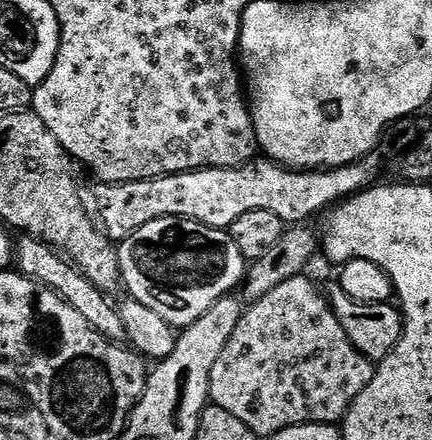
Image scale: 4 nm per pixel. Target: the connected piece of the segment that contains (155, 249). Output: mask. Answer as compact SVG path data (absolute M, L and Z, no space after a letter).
M181 216L174 218L158 218L154 222L146 222L134 234L119 241L120 279L123 287L128 287L127 295L131 299L142 302L146 310L154 310L158 318L166 318L166 322L177 330L189 328L214 302L233 290L241 287L246 275L244 255L234 246L231 235L223 228L211 228L200 224L197 220L187 220Z

